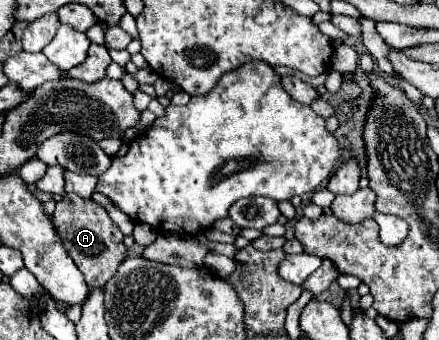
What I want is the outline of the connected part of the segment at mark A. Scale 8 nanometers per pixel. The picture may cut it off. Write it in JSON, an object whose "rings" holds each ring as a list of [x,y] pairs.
{"rings":[[[63,194],[63,198],[55,204],[55,212],[51,214],[53,226],[61,238],[61,244],[77,264],[77,268],[85,276],[85,284],[89,288],[103,288],[107,280],[117,272],[119,264],[125,260],[125,244],[123,234],[107,216],[107,210],[97,204],[93,198],[81,198],[77,194]]]}

